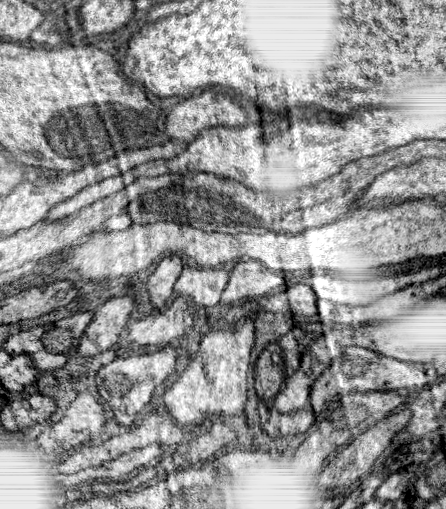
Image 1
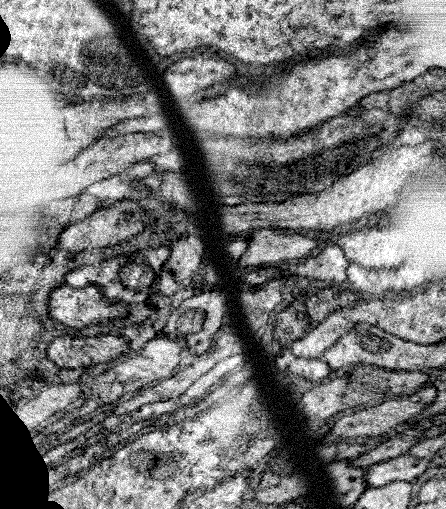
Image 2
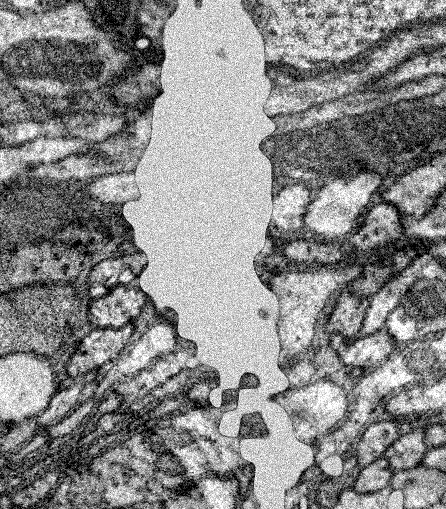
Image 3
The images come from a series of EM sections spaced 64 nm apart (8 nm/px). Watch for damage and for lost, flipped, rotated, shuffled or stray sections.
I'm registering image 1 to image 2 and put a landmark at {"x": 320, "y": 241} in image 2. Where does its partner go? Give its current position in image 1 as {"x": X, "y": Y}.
{"x": 292, "y": 279}

